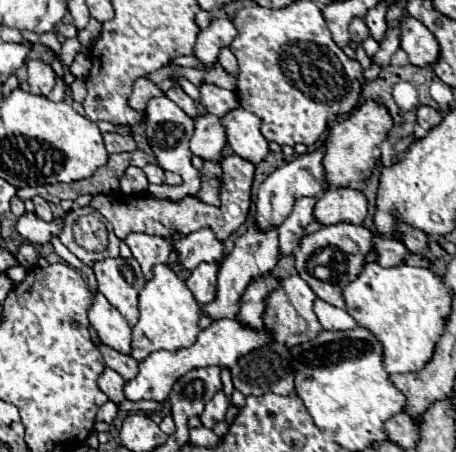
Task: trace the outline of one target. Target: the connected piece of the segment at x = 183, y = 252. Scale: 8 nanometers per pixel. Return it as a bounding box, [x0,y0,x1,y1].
[170,228,222,272]

